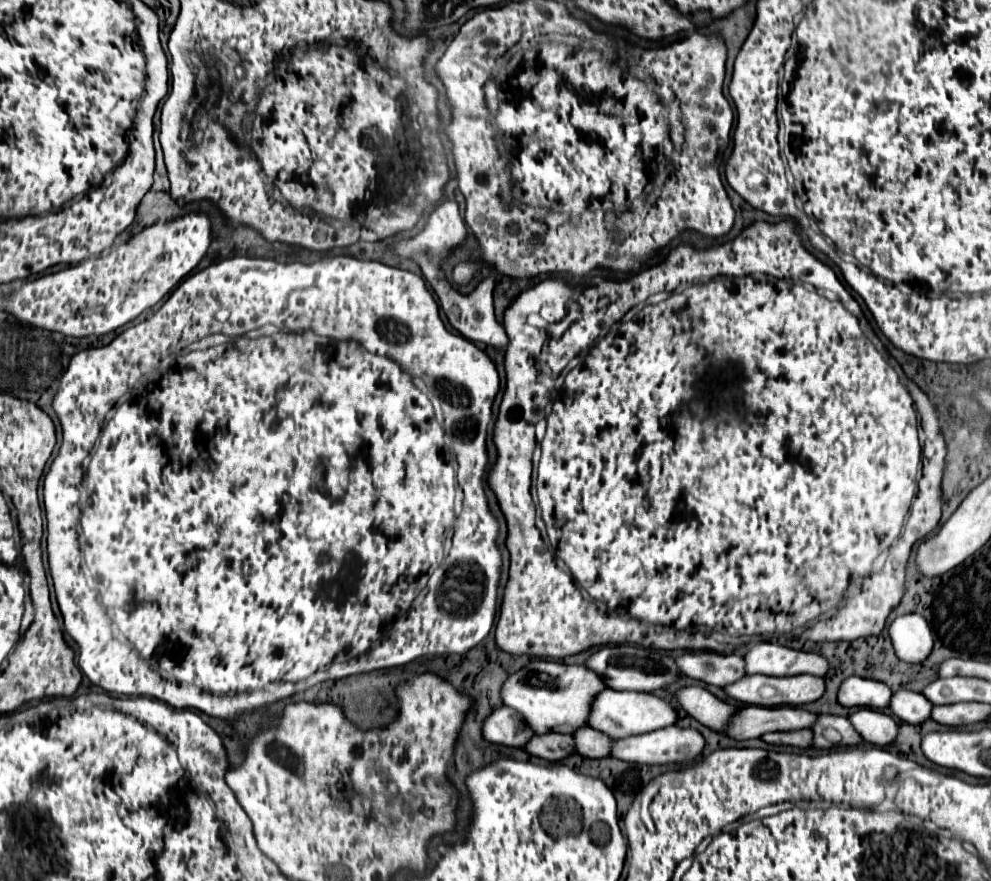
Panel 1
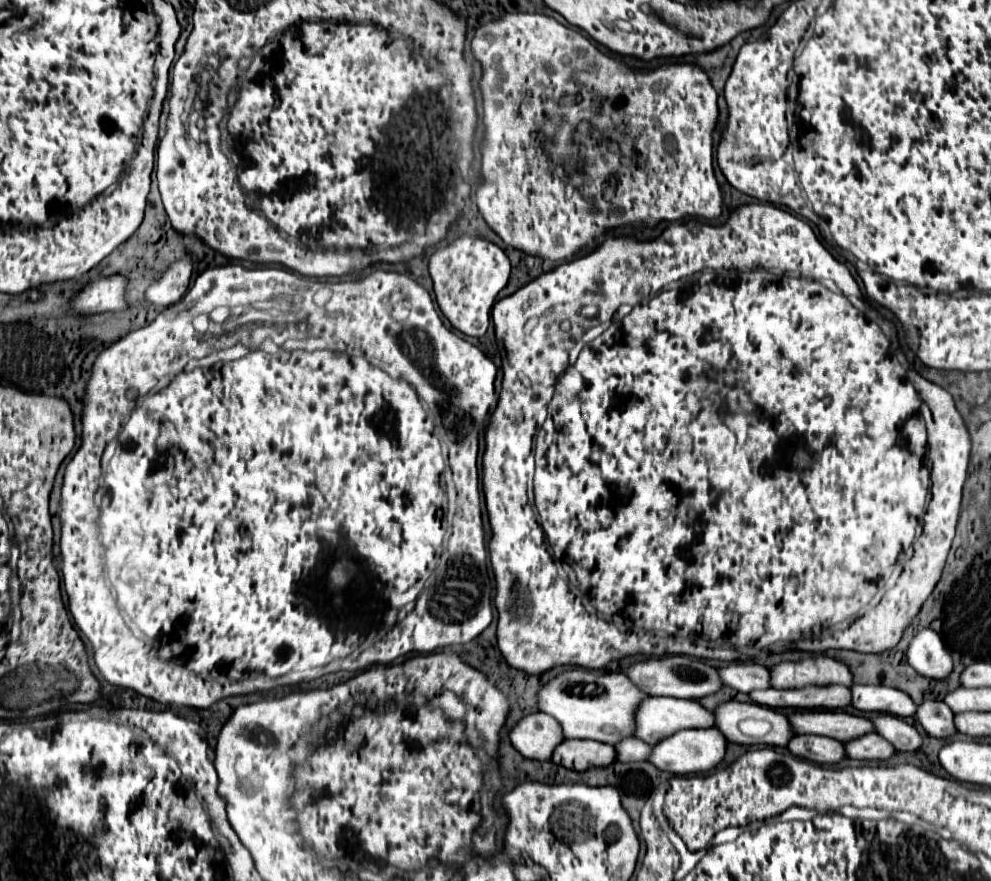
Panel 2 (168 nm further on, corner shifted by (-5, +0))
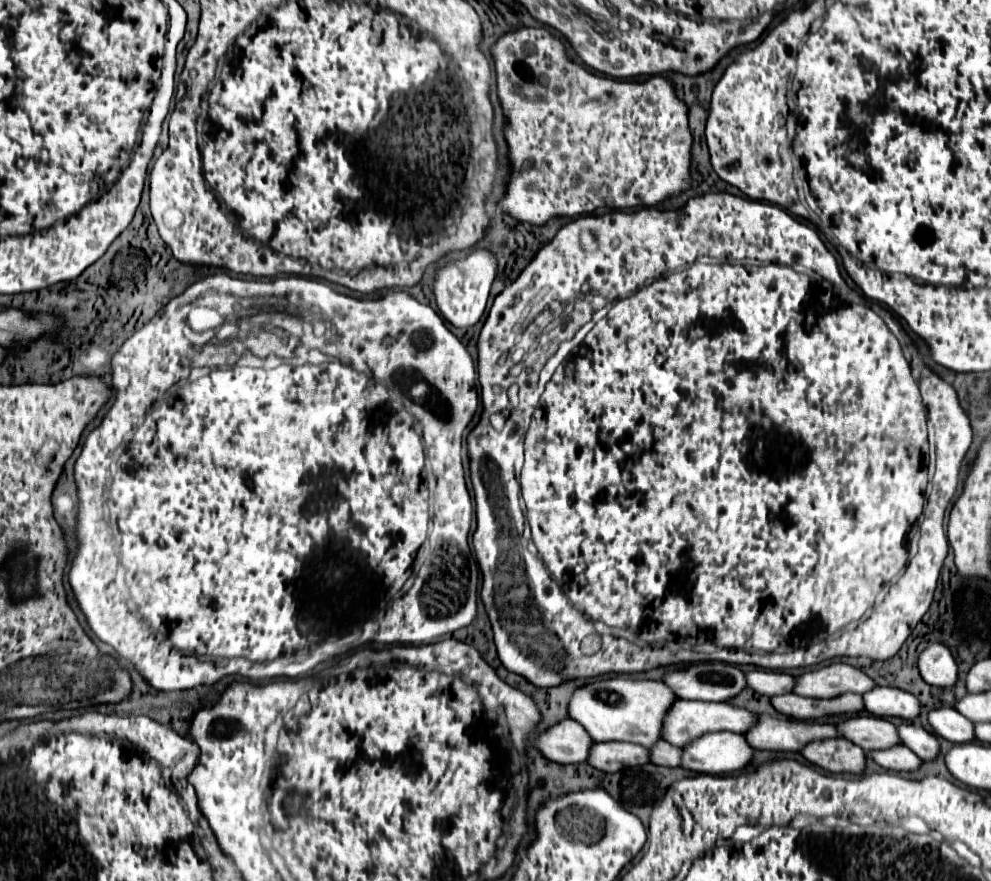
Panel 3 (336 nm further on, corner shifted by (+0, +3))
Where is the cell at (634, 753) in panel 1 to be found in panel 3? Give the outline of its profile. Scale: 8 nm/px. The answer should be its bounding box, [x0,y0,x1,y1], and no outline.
[680,732,752,774]

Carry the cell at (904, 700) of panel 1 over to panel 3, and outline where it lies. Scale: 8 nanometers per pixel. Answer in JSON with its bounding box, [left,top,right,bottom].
[928,706,974,744]

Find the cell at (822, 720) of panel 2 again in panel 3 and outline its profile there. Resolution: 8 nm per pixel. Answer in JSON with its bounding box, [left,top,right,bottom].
[836,716,900,752]

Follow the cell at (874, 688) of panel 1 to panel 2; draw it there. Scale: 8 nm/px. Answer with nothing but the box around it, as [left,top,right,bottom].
[853,685,917,717]

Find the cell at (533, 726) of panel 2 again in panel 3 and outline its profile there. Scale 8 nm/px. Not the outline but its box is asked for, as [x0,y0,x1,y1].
[534,718,592,764]

